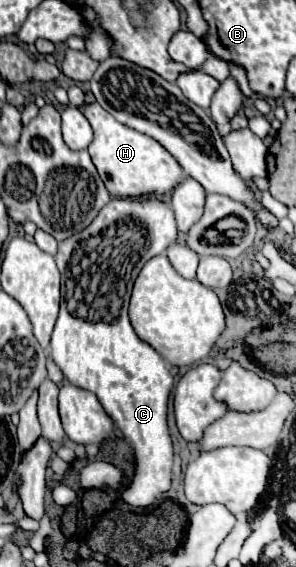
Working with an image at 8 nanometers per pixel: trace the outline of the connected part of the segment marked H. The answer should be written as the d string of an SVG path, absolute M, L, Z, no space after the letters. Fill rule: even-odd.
M99 103L85 105L83 113L87 115L95 131L95 139L89 147L89 155L111 197L123 199L123 197L141 197L141 195L167 195L179 183L183 183L185 179L183 167L155 139L119 123Z

